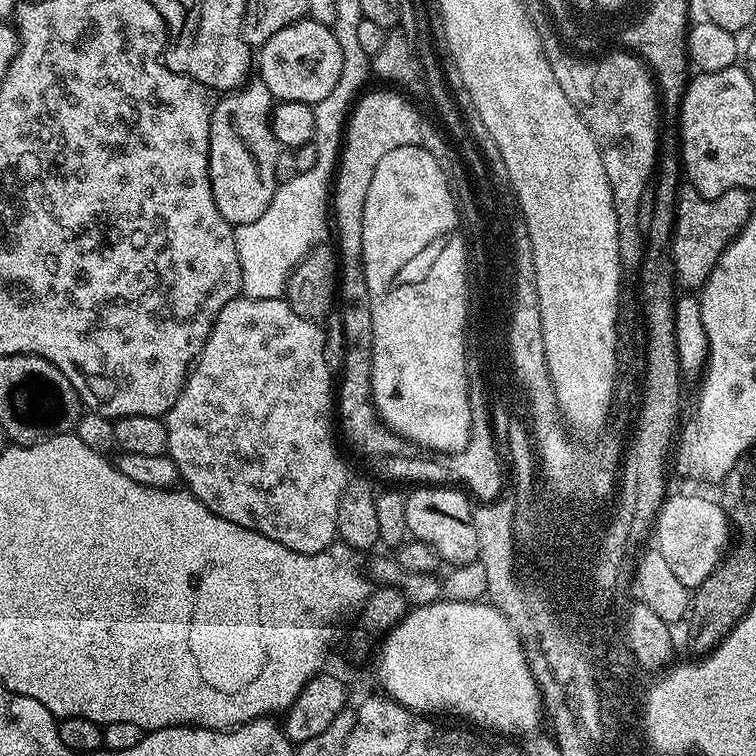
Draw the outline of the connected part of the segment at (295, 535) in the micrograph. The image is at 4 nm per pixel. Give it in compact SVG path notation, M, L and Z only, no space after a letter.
M240 294L237 295L236 299L226 302L226 306L222 306L222 310L212 327L212 333L208 335L208 341L204 343L204 351L197 356L194 367L189 371L187 380L184 381L184 389L181 390L180 396L174 402L174 406L166 414L166 423L168 425L167 455L171 456L174 463L178 466L181 481L186 485L187 491L191 492L196 499L201 500L211 512L226 518L230 522L238 522L238 526L260 532L266 538L274 538L274 542L282 542L282 546L286 546L290 550L306 554L309 558L316 558L324 554L320 552L326 551L331 546L332 540L334 544L334 541L337 539L338 501L342 498L342 490L348 485L350 479L350 473L344 469L344 460L336 453L336 444L332 441L332 430L334 434L334 372L333 369L332 372L328 369L328 356L324 353L324 332L320 329L323 327L317 321L307 320L298 314L294 314L294 310L288 305L287 299L265 300L257 298L257 300L251 300L252 298L251 295Z

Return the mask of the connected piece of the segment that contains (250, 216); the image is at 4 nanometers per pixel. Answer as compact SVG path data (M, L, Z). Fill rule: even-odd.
M252 78L244 87L221 95L219 99L220 101L215 101L212 109L208 139L210 186L214 202L218 206L218 214L222 214L228 224L239 226L254 222L254 218L262 218L278 187L276 159L273 158L272 152L270 156L264 156L262 166L260 156L250 144L270 144L270 138L274 138L271 122L274 98L266 82Z

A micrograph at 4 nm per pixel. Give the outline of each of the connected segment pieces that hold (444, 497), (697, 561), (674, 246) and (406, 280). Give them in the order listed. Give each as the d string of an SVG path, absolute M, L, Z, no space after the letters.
M416 486L411 490L413 492L409 491L404 497L409 537L426 542L426 546L433 548L445 565L473 563L480 554L478 533L472 521L473 501L456 486Z
M673 496L665 499L654 521L654 546L666 558L670 570L690 590L716 569L729 547L728 532L730 525L724 508L715 499L708 496Z
M691 186L679 189L676 198L676 225L670 241L670 263L681 289L699 290L704 287L708 275L714 270L716 259L754 214L752 196L753 193L747 188L726 190L726 194L718 194L718 198L706 198Z
M398 146L398 150L390 150L390 154L383 156L378 170L374 170L374 178L370 178L366 210L362 210L364 273L370 290L370 314L374 317L372 401L385 428L416 448L429 448L432 454L458 453L468 442L464 356L460 356L464 256L460 256L460 236L456 236L461 227L452 186L427 147Z

